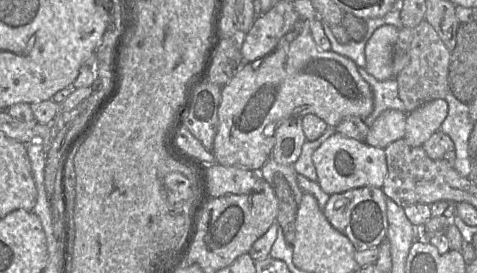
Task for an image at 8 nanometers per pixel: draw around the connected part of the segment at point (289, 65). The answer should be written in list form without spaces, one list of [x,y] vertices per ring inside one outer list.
[[[298,20],[277,45],[276,52],[266,58],[245,65],[224,86],[218,107],[219,126],[214,139],[212,153],[218,164],[236,166],[259,173],[271,157],[278,126],[290,117],[313,114],[324,120],[329,127],[336,127],[347,117],[368,117],[374,108],[373,93],[369,84],[361,77],[358,66],[349,58],[330,51],[321,50],[315,43],[309,20]]]

